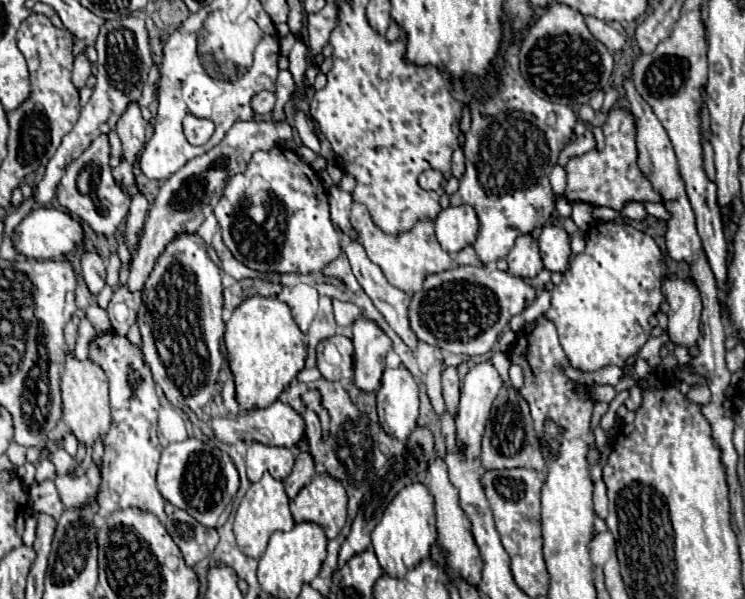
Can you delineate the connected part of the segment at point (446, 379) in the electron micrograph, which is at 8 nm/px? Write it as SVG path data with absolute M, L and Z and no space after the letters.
M446 366L442 370L442 390L444 390L444 400L446 400L446 408L450 412L458 410L458 400L460 400L460 382L456 376L456 368Z

